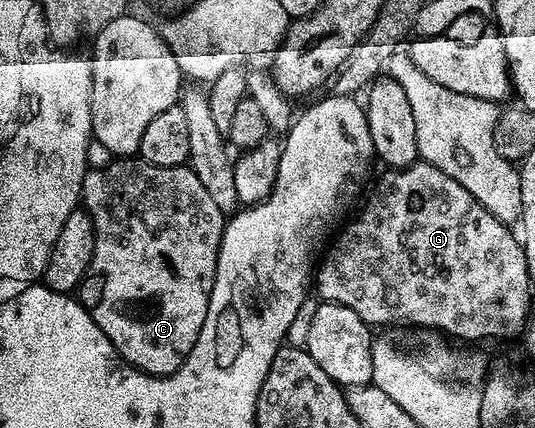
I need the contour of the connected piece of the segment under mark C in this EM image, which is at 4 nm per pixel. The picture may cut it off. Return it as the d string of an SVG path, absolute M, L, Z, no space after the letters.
M116 157L104 168L93 166L84 175L84 184L80 190L83 210L90 213L94 221L94 257L90 257L90 265L84 274L84 280L78 288L78 301L90 313L94 325L106 333L106 337L114 345L121 359L148 375L169 375L179 369L186 361L190 349L194 349L194 341L198 341L198 333L202 333L202 325L206 321L206 309L210 305L210 293L214 285L214 277L218 269L218 253L220 242L224 236L225 212L214 205L210 193L206 193L202 181L192 172L191 167L159 167L145 163L139 157Z

